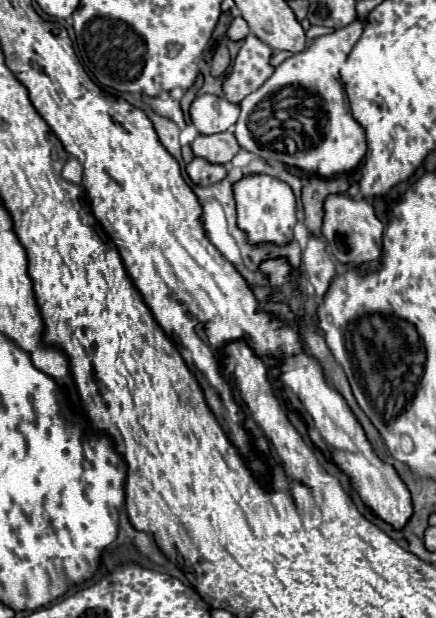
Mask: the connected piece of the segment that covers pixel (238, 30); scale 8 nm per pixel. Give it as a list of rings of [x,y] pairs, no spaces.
[[[235,17],[227,29],[227,37],[231,37],[233,41],[237,39],[243,39],[249,35],[249,27],[247,27],[247,21],[243,17]]]

